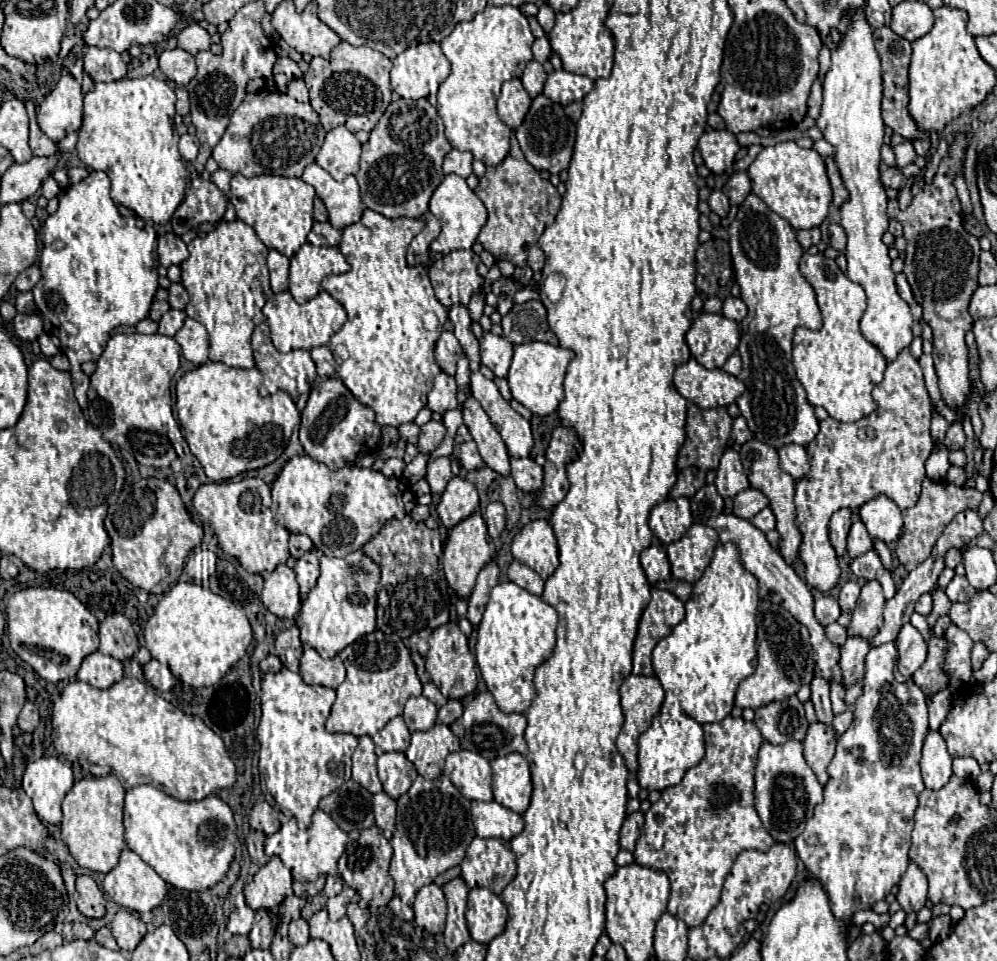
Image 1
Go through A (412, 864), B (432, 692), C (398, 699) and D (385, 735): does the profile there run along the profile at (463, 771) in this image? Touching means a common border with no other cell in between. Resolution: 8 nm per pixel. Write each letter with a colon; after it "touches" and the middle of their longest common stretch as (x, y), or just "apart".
A: touches (456, 787)
B: apart
C: apart
D: apart

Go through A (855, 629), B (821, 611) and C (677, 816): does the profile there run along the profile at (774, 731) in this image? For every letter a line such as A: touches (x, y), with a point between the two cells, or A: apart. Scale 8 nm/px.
A: apart
B: apart
C: touches (759, 730)

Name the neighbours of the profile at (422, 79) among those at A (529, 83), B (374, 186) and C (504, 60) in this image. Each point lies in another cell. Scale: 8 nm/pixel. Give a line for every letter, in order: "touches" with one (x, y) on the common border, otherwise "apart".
A: apart
B: touches (413, 100)
C: touches (449, 63)

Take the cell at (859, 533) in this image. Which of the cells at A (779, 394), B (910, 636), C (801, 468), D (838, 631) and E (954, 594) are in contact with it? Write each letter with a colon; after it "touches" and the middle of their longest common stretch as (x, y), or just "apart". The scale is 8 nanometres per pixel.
A: apart
B: apart
C: apart
D: apart
E: apart

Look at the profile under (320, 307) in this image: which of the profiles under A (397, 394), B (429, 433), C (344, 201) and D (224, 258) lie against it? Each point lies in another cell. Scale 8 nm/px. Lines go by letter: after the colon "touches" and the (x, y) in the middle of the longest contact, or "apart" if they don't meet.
A: touches (343, 309)
B: apart
C: apart
D: touches (264, 305)

